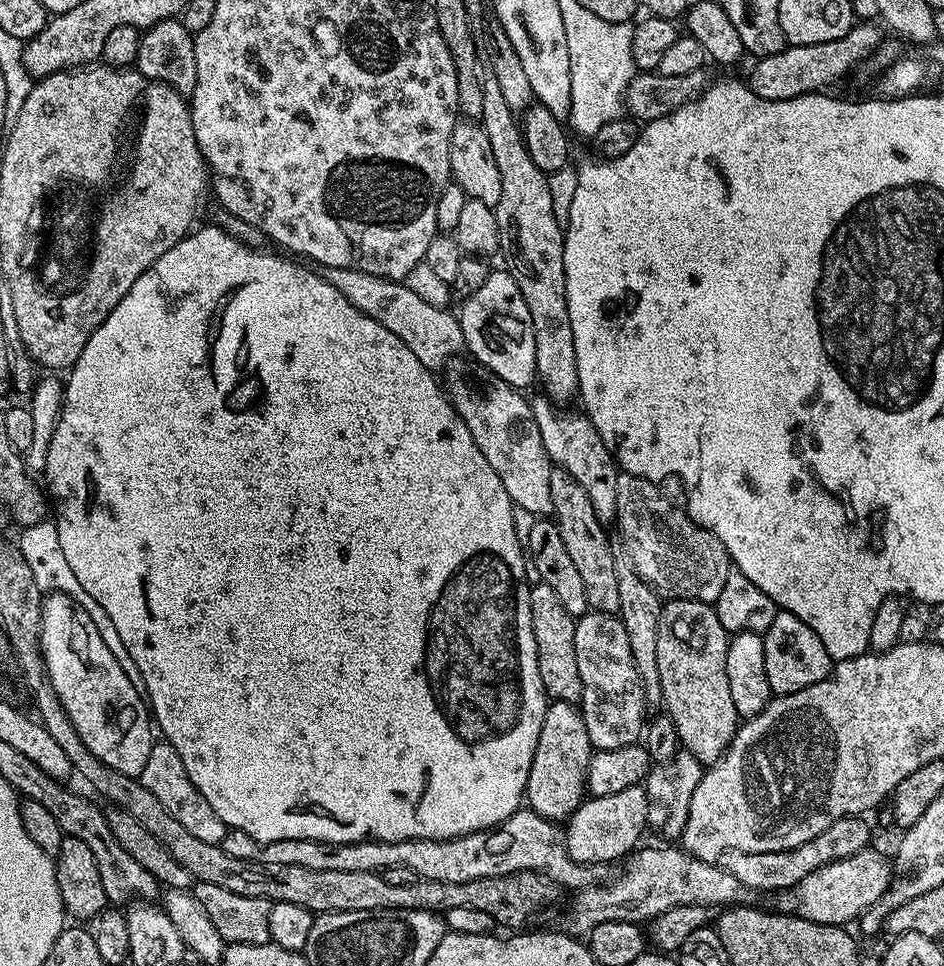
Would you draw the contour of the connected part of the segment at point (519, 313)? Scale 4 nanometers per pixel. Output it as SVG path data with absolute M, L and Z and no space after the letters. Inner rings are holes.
M507 270L489 271L486 282L482 282L479 290L474 290L458 308L460 325L467 351L474 357L476 363L487 364L488 368L498 378L504 380L505 385L512 390L524 390L528 383L536 380L536 363L534 362L534 330L530 322L530 310L526 310L526 302L514 282L514 278Z

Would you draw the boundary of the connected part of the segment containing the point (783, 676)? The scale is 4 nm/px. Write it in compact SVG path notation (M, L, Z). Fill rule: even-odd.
M783 610L777 611L774 622L762 633L764 637L764 653L766 654L766 682L770 682L773 697L794 694L798 690L806 690L806 686L814 686L814 682L822 682L832 673L833 660L826 654L826 646L794 614Z

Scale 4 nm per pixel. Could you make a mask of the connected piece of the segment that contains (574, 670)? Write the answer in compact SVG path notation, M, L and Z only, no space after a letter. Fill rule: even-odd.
M536 582L529 587L530 618L534 626L534 646L538 650L538 674L542 674L544 692L552 700L579 701L582 678L578 678L578 658L574 655L574 630L577 617L566 614L562 601L550 586Z

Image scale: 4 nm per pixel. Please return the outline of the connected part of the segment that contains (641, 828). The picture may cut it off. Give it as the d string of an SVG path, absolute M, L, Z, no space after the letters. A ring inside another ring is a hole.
M635 784L626 790L618 790L618 794L593 796L585 799L584 803L574 810L574 814L566 820L564 828L564 841L566 850L574 862L583 864L611 865L611 860L623 861L641 843L640 835L648 828L648 794L641 785Z

